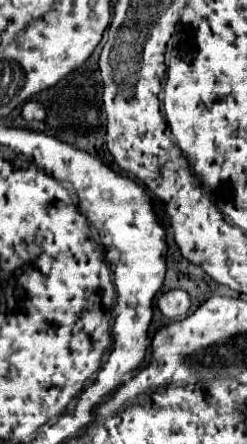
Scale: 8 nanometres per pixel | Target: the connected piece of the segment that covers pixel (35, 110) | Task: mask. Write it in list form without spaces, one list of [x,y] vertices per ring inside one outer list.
[[[27,101],[27,103],[23,105],[23,119],[25,119],[25,121],[33,121],[33,119],[43,121],[43,119],[45,119],[45,109],[43,109],[43,105],[37,103],[37,101]]]

